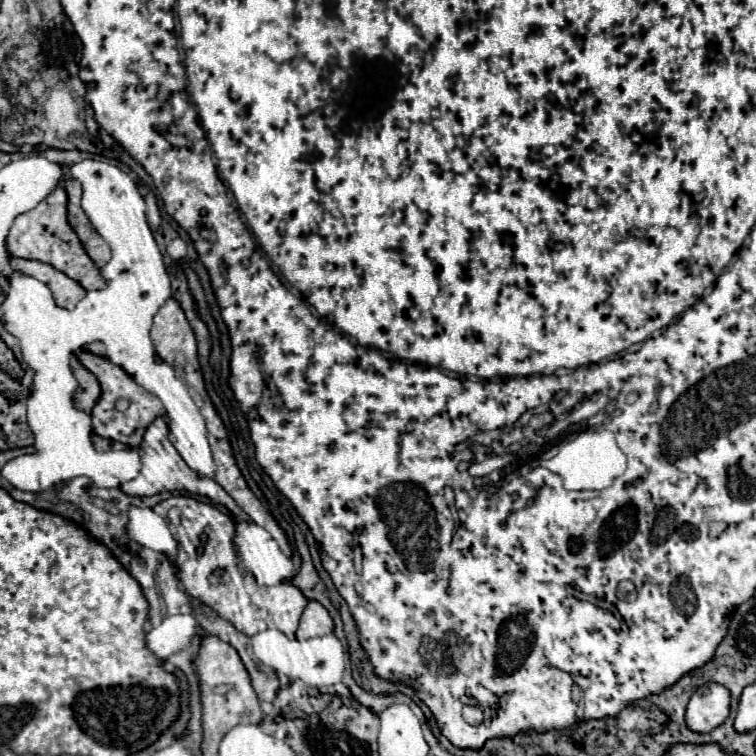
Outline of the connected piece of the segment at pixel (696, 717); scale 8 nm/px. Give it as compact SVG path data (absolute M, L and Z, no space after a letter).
M703 685L687 705L685 725L695 733L709 733L729 715L729 691L723 685Z

